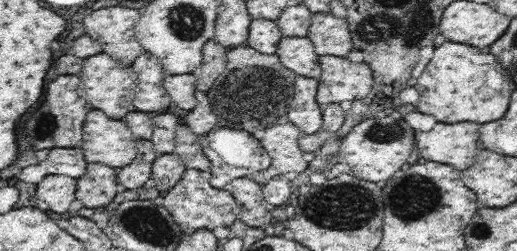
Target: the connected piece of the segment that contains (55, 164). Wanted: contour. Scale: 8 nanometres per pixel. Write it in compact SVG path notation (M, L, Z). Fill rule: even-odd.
M54 148L44 153L41 163L47 169L48 174L70 175L72 178L80 178L85 174L87 161L82 149Z

